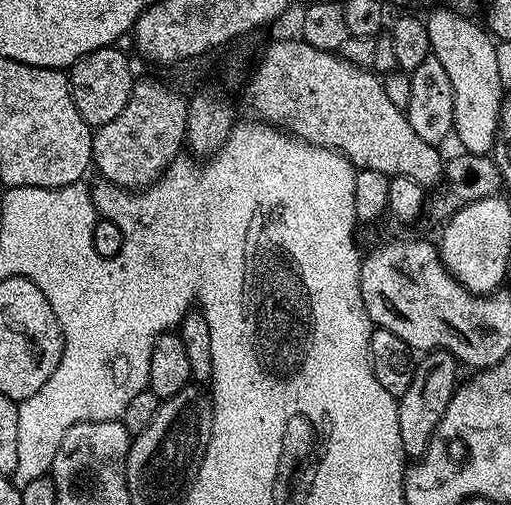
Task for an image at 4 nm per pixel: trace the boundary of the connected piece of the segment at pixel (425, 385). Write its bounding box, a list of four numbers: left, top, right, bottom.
[398,351,460,461]

